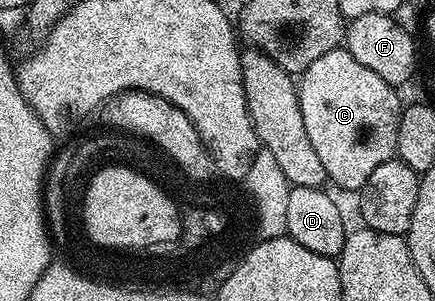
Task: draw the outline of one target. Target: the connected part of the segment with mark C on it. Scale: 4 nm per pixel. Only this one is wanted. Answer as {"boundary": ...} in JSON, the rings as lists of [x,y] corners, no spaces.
{"boundary":[[[337,49],[322,53],[314,65],[306,68],[299,76],[298,90],[302,125],[306,125],[310,145],[314,145],[318,161],[322,161],[322,169],[342,190],[359,192],[370,173],[396,155],[402,110],[397,88],[354,61],[348,50]]]}

